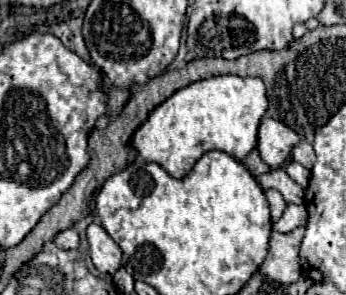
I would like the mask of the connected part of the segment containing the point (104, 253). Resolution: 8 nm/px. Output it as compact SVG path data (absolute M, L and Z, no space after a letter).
M90 224L86 228L86 238L90 244L90 258L96 270L114 274L122 266L120 246L108 236L108 232L100 224Z

